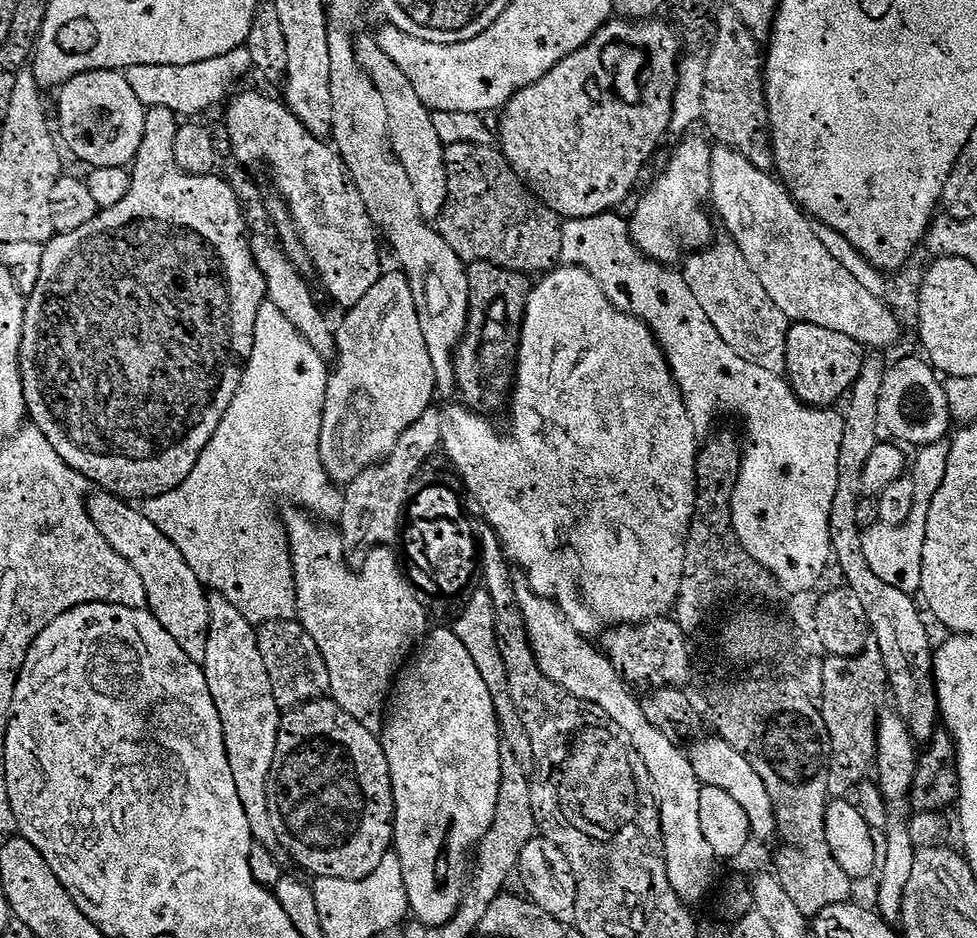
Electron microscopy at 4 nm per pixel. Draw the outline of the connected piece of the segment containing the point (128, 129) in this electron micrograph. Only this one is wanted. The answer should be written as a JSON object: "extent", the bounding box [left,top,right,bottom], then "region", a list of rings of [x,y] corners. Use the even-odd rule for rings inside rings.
{"extent":[58,71,148,168],"region":[[[90,71],[86,74],[78,75],[61,88],[60,93],[60,128],[58,124],[58,134],[61,143],[66,144],[67,148],[82,162],[88,164],[90,168],[102,167],[118,167],[123,168],[136,159],[136,154],[141,148],[142,138],[145,137],[146,118],[148,117],[148,108],[143,104],[142,100],[133,94],[132,87],[125,76],[112,76],[108,71]]]}

